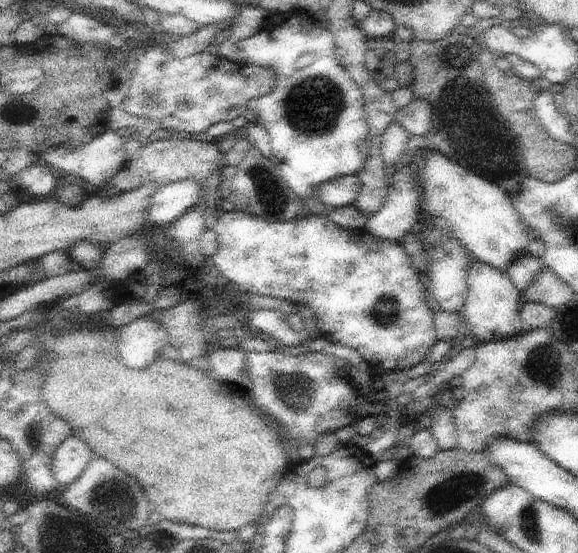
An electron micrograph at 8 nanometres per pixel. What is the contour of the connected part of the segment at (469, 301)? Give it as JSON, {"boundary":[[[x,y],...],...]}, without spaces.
{"boundary":[[[469,253],[468,258],[468,293],[464,307],[461,310],[461,315],[466,322],[465,334],[472,334],[473,336],[479,338],[481,343],[504,339],[505,337],[514,335],[515,333],[522,333],[523,328],[526,329],[527,327],[523,325],[520,320],[520,310],[523,302],[523,296],[520,290],[515,286],[513,280],[511,280],[509,274],[507,274],[507,271],[496,269],[494,266],[488,265],[483,261],[479,261],[474,254]]]}

